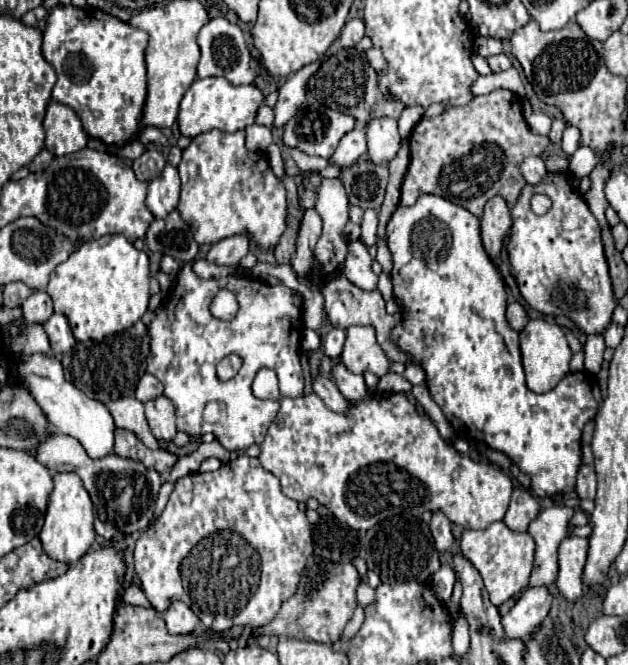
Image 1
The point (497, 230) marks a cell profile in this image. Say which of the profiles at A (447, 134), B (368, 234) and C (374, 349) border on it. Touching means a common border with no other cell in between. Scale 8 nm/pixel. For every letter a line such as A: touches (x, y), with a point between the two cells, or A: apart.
A: touches (494, 197)
B: apart
C: apart

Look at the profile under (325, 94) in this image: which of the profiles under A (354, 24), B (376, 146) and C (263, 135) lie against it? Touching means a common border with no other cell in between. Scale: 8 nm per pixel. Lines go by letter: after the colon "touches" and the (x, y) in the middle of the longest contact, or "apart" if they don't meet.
A: touches (345, 47)
B: touches (380, 116)
C: apart

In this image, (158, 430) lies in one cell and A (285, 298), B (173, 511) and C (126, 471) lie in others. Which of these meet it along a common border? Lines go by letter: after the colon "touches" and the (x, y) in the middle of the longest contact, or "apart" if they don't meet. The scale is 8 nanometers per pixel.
A: touches (174, 409)
B: apart
C: apart

